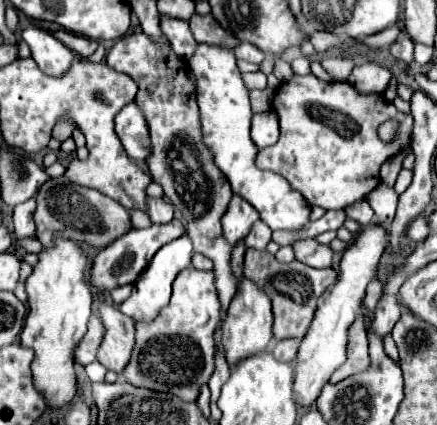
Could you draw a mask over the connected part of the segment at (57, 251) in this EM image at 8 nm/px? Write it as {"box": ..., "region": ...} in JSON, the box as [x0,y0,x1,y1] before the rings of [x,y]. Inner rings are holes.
{"box":[21,237,93,409],"region":[[[55,237],[53,247],[45,247],[39,253],[39,261],[25,281],[29,295],[29,313],[21,331],[21,343],[35,351],[35,359],[31,365],[33,379],[37,383],[37,389],[41,389],[41,393],[47,393],[47,405],[53,409],[69,405],[77,391],[73,349],[85,335],[93,301],[93,285],[89,283],[85,271],[87,253],[83,251],[81,243],[65,237]]]}

